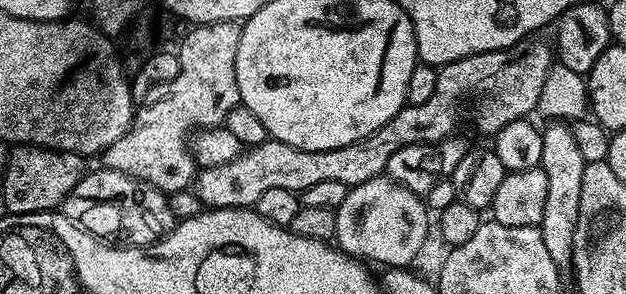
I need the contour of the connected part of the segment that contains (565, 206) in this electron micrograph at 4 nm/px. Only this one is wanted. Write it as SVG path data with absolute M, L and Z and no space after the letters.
M550 122L542 130L541 136L543 157L540 168L547 173L547 206L543 209L539 230L547 251L558 267L565 269L573 262L573 238L579 221L579 193L583 193L583 169L586 162L583 153L579 153L579 144L568 122Z

